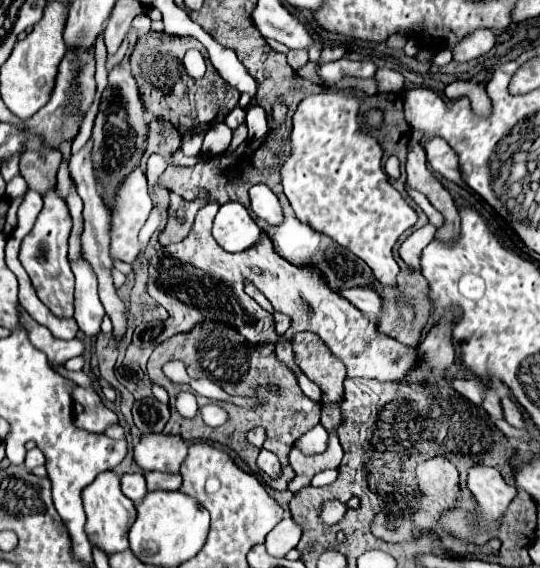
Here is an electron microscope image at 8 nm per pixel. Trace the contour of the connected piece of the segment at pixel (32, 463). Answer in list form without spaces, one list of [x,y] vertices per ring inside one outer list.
[[[38,448],[28,450],[28,454],[26,454],[26,462],[24,462],[24,466],[26,466],[28,470],[32,470],[32,468],[36,468],[36,466],[44,466],[44,464],[46,464],[46,458],[42,456],[42,452],[40,452]]]

